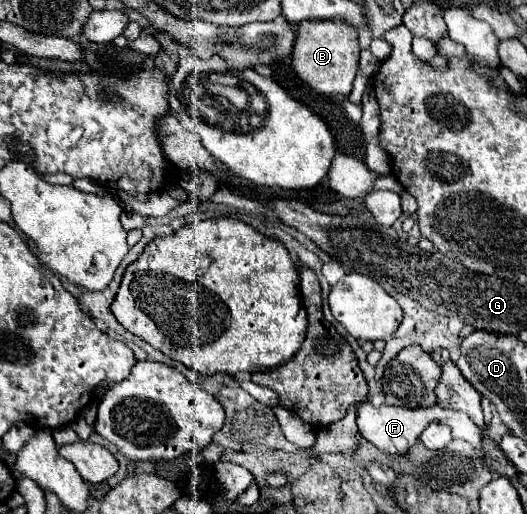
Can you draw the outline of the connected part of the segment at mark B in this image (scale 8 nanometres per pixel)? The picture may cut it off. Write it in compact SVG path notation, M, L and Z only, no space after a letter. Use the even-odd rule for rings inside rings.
M307 19L297 27L293 47L293 69L295 73L321 95L349 95L353 79L359 69L359 33L347 21L335 19Z

